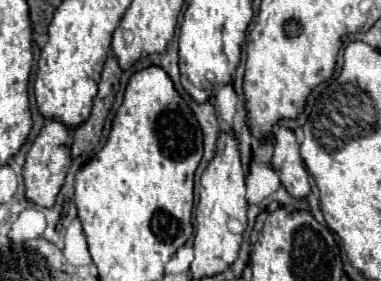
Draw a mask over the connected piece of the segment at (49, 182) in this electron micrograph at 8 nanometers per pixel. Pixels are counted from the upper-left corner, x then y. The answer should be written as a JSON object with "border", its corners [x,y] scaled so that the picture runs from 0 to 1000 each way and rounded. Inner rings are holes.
{"border":[[[129,427],[118,441],[118,456],[108,463],[108,477],[92,491],[76,548],[71,548],[71,569],[66,569],[66,591],[60,591],[60,641],[66,641],[66,705],[97,733],[113,733],[113,740],[134,740],[144,726],[144,705],[165,662],[165,641],[171,641],[171,619],[181,605],[181,584],[186,584],[186,470],[160,441],[160,434],[139,434]]]}

